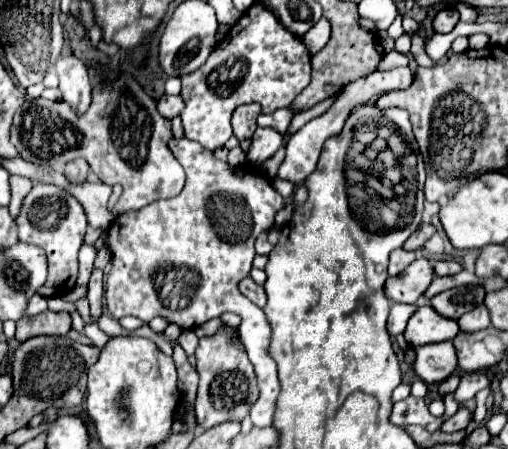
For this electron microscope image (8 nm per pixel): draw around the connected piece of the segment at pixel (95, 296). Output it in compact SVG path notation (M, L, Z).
M94 270L88 282L88 300L90 300L90 314L92 320L98 322L98 318L102 316L102 270Z

